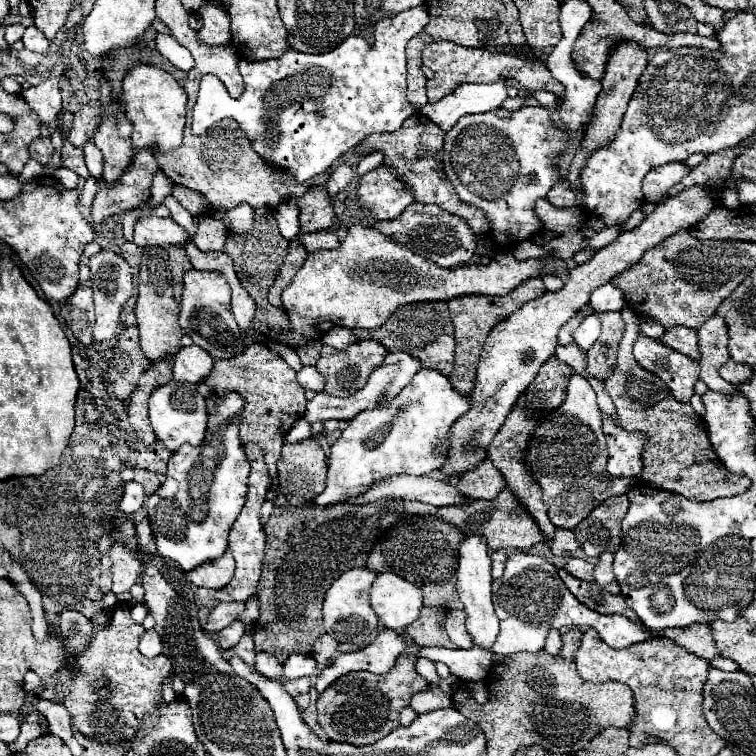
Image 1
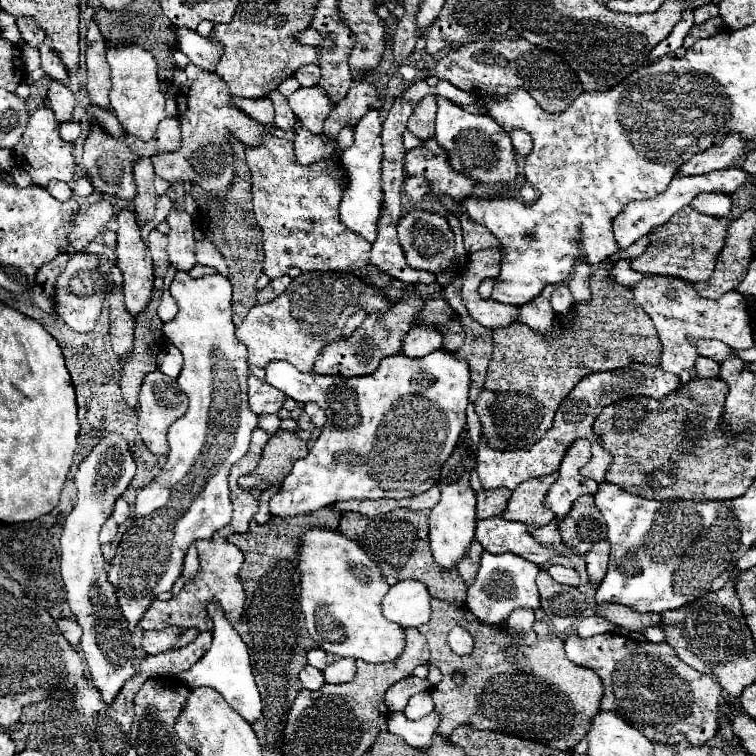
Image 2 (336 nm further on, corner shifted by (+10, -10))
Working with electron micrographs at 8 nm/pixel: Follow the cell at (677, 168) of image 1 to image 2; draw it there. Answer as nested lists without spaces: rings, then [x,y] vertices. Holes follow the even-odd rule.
[[[733,132],[721,144],[713,144],[711,148],[695,154],[685,166],[681,166],[679,172],[685,176],[695,176],[731,168],[745,154],[745,148],[747,142],[741,138],[741,134]]]

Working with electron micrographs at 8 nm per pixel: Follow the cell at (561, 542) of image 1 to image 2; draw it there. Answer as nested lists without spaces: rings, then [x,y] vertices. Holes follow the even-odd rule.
[[[551,520],[547,526],[533,530],[533,538],[537,538],[537,542],[541,542],[545,546],[559,546],[561,536],[559,536],[559,530],[557,530],[557,522]]]

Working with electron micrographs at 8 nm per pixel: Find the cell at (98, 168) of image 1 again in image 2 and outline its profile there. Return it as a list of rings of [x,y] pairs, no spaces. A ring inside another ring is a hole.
[[[65,122],[61,124],[61,136],[67,138],[69,142],[75,142],[81,136],[81,126],[75,122]]]

